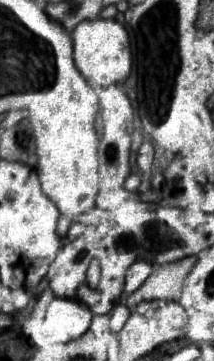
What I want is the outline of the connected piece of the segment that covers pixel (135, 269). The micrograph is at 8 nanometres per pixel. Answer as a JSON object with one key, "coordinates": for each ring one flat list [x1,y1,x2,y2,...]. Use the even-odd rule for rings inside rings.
{"coordinates":[[136,261,130,265,130,269,126,271,126,293,136,291,152,273,152,265,146,261]]}

